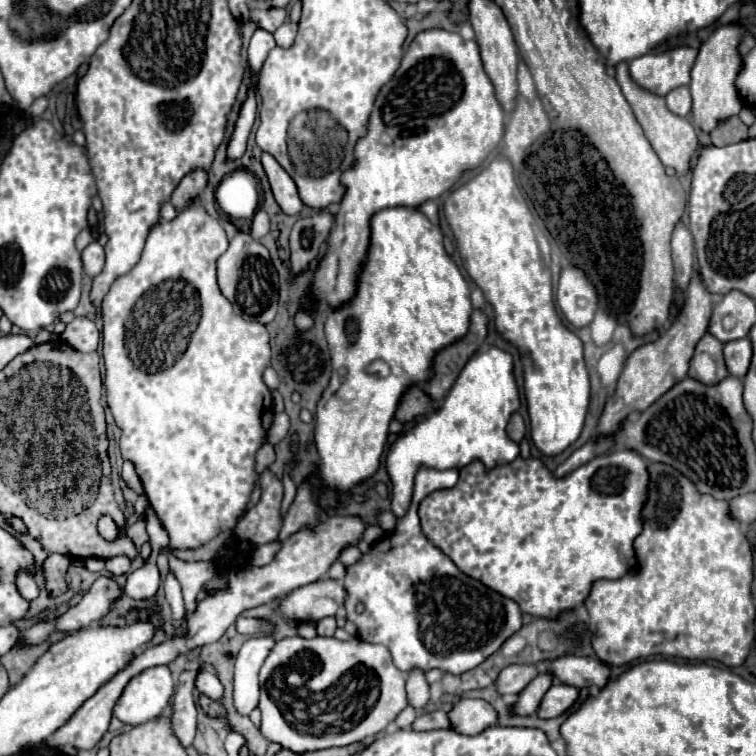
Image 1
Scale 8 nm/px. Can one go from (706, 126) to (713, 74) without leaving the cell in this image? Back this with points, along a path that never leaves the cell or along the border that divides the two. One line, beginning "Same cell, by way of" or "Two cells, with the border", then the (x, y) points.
Same cell, by way of (711, 100)

